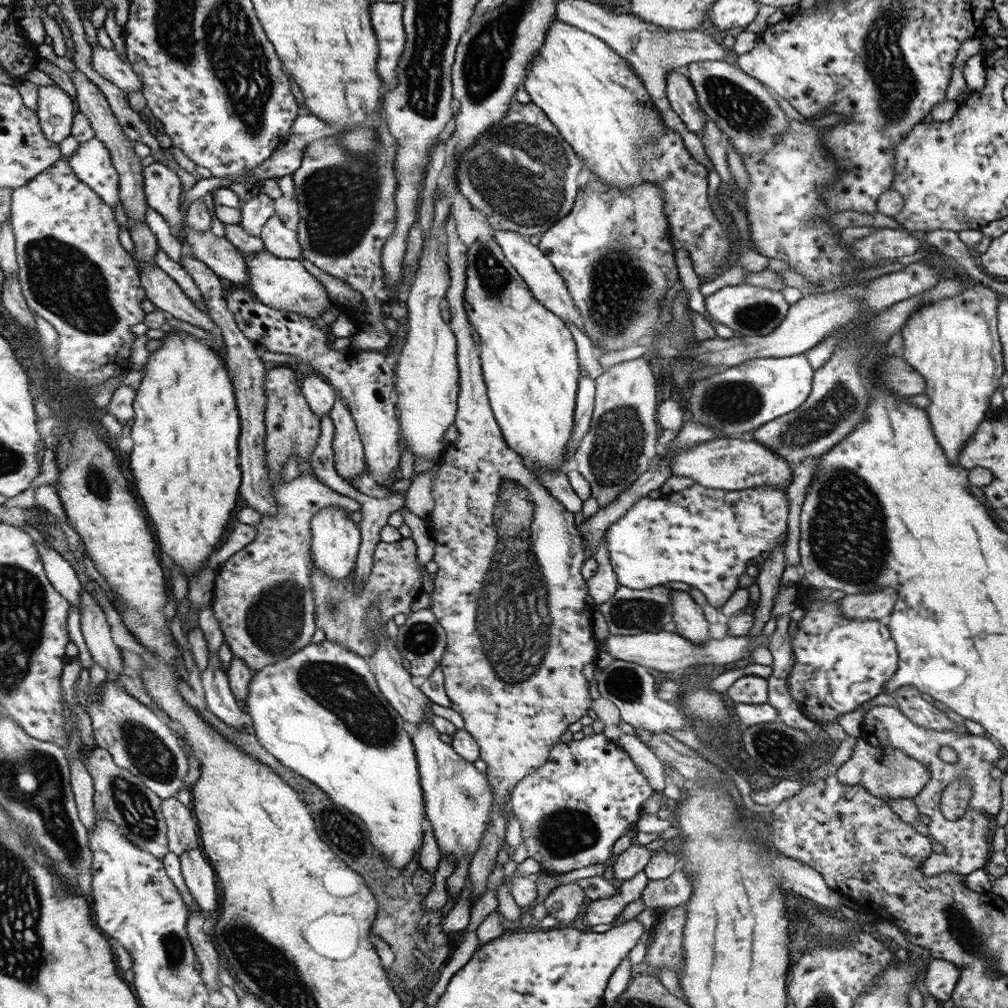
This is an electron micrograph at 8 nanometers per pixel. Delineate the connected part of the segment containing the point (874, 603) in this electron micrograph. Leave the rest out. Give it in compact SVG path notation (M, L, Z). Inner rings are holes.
M887 586L870 594L850 594L839 600L842 613L847 618L882 620L894 608L897 590Z

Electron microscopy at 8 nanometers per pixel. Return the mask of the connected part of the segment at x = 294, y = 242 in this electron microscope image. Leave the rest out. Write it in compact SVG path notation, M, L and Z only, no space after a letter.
M272 216L262 228L260 239L266 244L266 251L277 258L304 260L297 232L286 228L280 218Z

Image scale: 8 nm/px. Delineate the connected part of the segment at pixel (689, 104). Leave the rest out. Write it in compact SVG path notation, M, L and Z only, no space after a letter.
M670 71L666 75L666 94L672 110L687 124L688 130L699 137L707 117L700 106L690 79Z

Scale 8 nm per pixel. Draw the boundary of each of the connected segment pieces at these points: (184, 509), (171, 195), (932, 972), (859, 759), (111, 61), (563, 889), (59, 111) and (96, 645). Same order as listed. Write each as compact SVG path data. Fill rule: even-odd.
M165 328L166 336L161 339L159 349L151 352L146 362L146 376L140 381L138 388L135 390L135 399L133 400L134 424L131 428L131 437L134 440L132 452L128 455L130 458L130 466L133 472L134 480L136 480L136 490L148 510L148 518L152 518L152 526L156 530L156 540L160 542L160 550L164 554L168 554L174 564L178 568L182 568L182 572L190 578L202 564L206 564L208 556L218 548L218 544L222 542L228 524L230 524L230 516L236 508L238 502L238 486L240 486L240 466L238 466L238 436L240 432L240 419L238 418L238 410L236 410L236 401L234 400L234 389L230 382L228 371L224 368L225 362L220 360L220 354L216 352L210 345L202 344L202 340L196 336L190 335L182 330L174 330Z
M155 161L143 167L143 186L150 208L157 210L164 222L170 224L172 236L178 238L185 248L186 241L182 235L185 220L180 209L180 192L183 190L180 177L164 163Z
M934 958L928 960L927 968L925 985L928 992L943 1005L948 1005L960 979L960 969L951 962Z
M860 738L854 747L850 760L844 762L837 772L838 780L844 786L865 786L873 795L887 802L888 799L913 799L930 780L930 773L922 763L897 748L874 748Z
M101 45L92 47L92 68L106 80L118 86L125 94L142 92L142 81L129 62L120 59L116 50Z
M577 882L566 885L558 885L543 902L547 914L556 918L559 924L574 922L578 916L582 904L584 904L585 892Z
M40 86L37 109L44 134L60 144L71 134L76 102L59 86Z
M82 590L80 624L86 646L94 659L108 673L107 680L117 682L123 664L121 649L112 641L110 624L93 593Z

